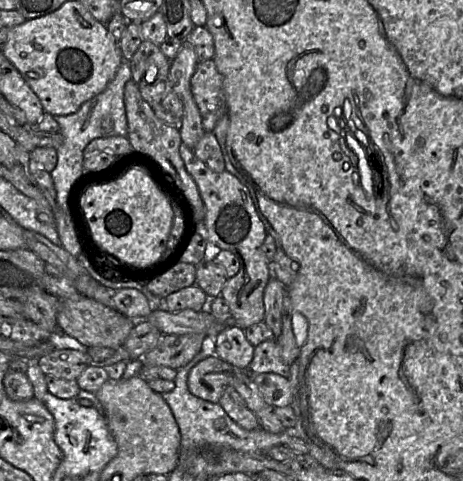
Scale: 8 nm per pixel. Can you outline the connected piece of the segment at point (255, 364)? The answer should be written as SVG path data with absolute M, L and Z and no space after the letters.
M267 340L254 347L253 359L247 370L250 374L275 373L289 378L290 366L281 358L276 340Z

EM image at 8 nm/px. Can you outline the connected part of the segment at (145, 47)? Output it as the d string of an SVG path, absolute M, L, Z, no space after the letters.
M143 40L129 65L136 66L137 70L143 71L143 77L149 84L158 81L167 81L171 60L169 60L160 50L159 46L150 41Z

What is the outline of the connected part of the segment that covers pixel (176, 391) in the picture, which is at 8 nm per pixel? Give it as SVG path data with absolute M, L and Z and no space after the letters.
M207 348L200 351L189 363L177 370L174 380L175 388L161 394L178 424L181 435L181 453L191 453L210 447L230 447L249 454L265 454L271 447L287 446L291 438L290 431L285 430L282 433L273 434L262 428L246 430L234 422L219 403L211 403L191 394L187 384L189 372L198 362L211 354L215 352L207 351Z

